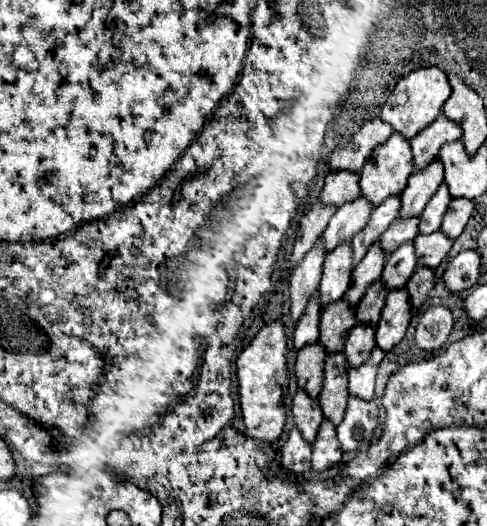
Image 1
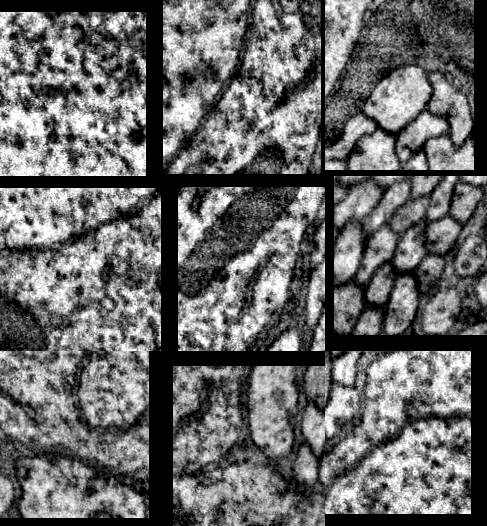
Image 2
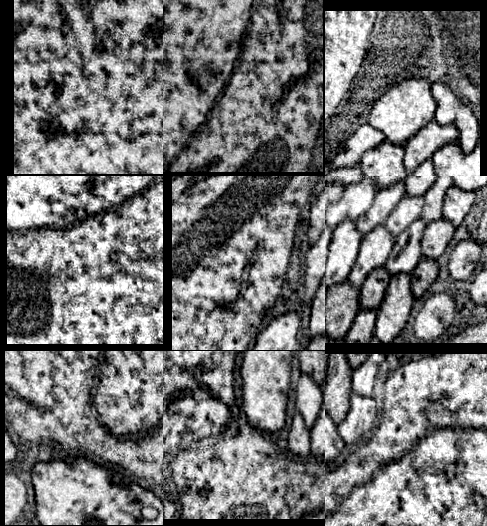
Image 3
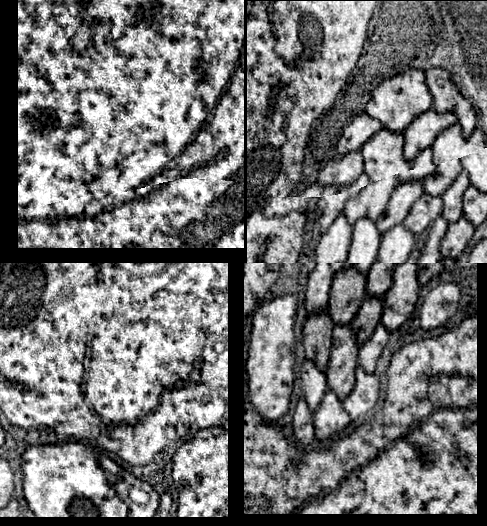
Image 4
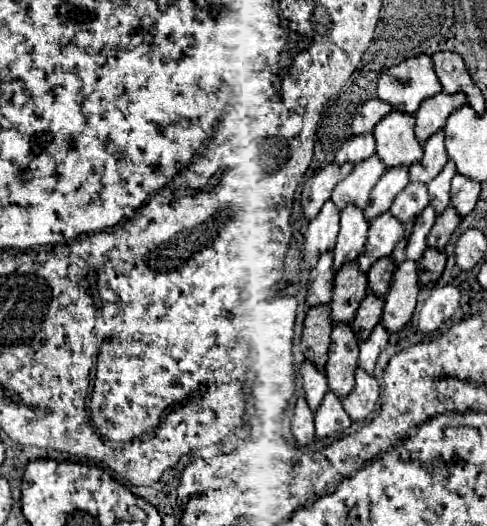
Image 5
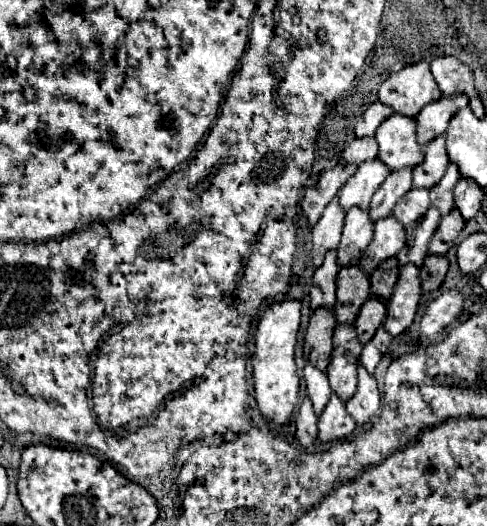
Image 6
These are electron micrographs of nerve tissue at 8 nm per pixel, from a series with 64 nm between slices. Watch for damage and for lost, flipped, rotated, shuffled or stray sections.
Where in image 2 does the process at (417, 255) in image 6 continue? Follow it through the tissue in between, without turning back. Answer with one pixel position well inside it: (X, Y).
(411, 250)

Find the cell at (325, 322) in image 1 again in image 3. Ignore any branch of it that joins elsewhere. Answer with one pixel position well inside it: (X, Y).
(341, 305)

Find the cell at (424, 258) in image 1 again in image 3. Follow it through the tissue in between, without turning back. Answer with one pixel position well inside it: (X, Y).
(437, 236)

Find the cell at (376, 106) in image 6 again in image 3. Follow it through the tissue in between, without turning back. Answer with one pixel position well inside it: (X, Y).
(365, 138)

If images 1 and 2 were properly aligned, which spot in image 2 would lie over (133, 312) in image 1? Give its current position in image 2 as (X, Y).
(134, 318)

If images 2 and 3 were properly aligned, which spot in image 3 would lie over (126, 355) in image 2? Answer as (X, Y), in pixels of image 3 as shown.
(145, 362)

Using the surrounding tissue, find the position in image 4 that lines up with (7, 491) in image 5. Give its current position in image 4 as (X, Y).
(4, 469)

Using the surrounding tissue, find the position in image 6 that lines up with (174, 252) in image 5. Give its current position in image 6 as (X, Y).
(174, 243)

